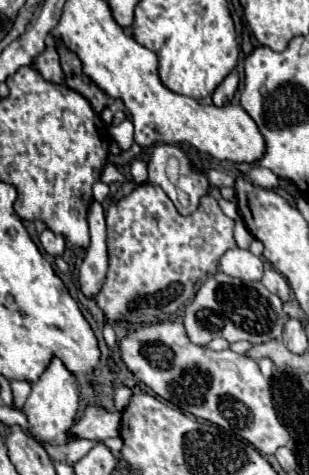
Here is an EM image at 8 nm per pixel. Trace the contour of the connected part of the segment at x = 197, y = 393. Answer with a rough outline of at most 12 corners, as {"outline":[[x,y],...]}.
{"outline":[[180,321],[120,341],[128,369],[262,455],[290,441],[254,359]]}

